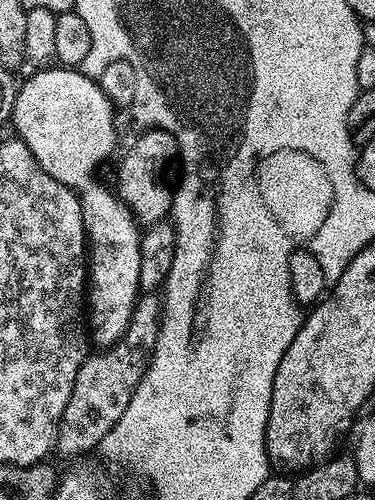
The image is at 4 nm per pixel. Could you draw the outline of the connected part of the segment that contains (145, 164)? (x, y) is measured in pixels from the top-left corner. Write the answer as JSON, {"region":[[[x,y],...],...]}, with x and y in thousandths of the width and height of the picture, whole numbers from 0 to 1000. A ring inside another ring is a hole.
{"region":[[[381,258],[357,292],[336,300],[325,326],[315,332],[315,372],[309,386],[328,408],[357,426],[381,454],[411,444],[435,442],[451,430],[464,406],[464,374],[453,330],[467,330],[475,316],[469,280],[443,262],[419,258]]]}

